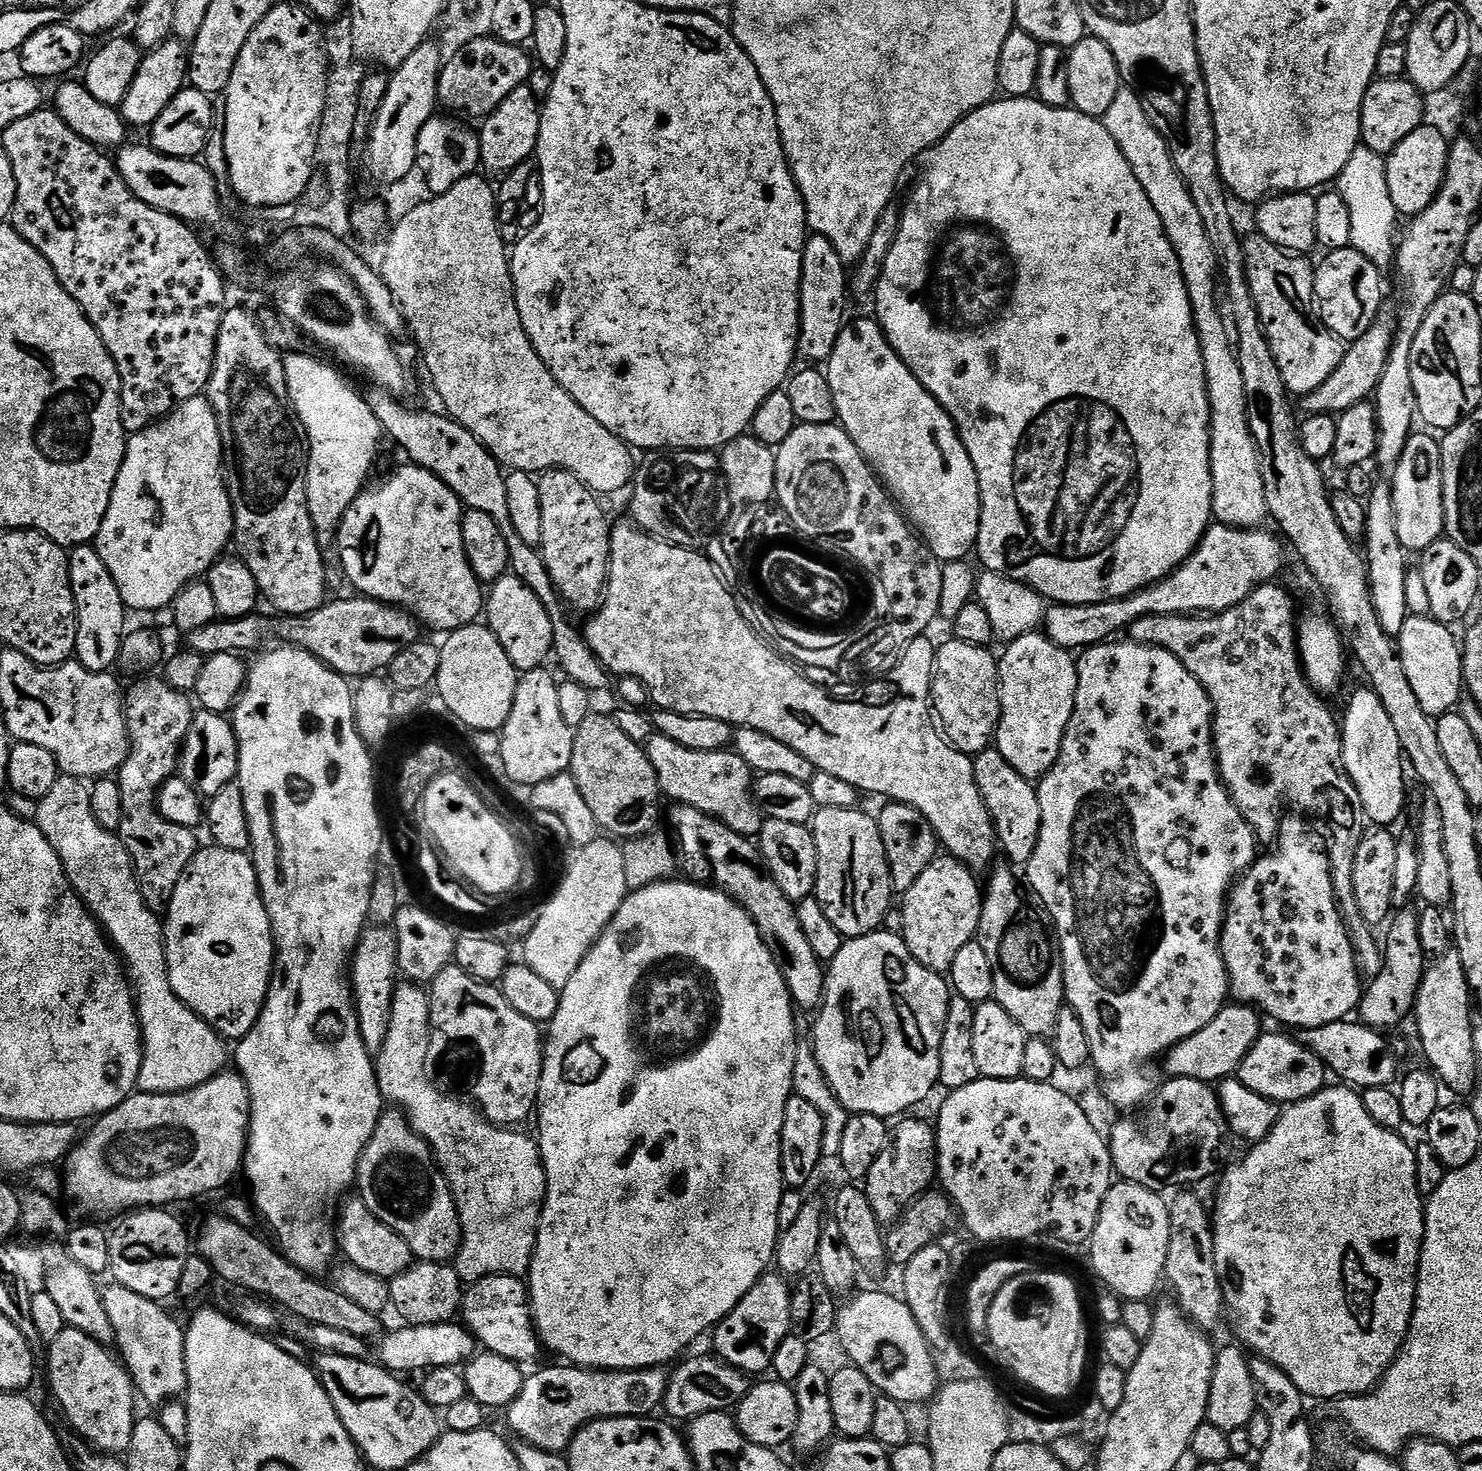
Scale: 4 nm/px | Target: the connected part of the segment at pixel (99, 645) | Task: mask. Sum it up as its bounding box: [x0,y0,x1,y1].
[68,547,126,672]

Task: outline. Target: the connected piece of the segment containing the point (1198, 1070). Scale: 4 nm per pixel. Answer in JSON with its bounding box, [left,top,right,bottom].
[1162,1005,1262,1085]

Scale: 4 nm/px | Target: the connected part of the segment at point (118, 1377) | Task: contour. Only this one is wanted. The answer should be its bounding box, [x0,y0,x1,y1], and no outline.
[46,1327,138,1454]

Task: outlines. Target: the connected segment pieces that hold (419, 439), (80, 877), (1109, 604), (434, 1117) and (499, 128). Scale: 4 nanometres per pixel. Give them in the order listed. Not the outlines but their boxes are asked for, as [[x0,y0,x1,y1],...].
[[366,387,611,692],[35,775,225,1094],[1042,523,1284,650],[374,983,548,1286],[479,86,541,178]]

